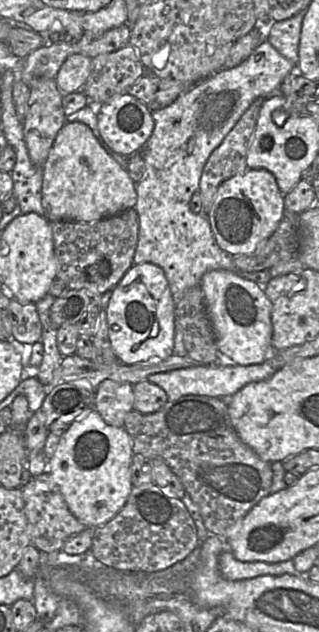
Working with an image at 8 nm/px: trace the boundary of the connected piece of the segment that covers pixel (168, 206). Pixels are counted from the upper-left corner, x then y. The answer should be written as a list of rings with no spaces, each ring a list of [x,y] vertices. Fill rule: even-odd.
[[[267,41],[262,42],[259,46],[255,48],[253,53],[240,65],[237,67],[231,68],[231,69],[222,69],[218,71],[217,73],[213,74],[212,76],[208,77],[207,79],[200,81],[193,85],[187,92],[180,95],[171,105],[168,107],[153,111],[152,112],[152,118],[154,120],[154,129],[151,137],[147,141],[146,145],[144,146],[142,151],[142,157],[144,158],[146,172],[144,175],[144,178],[136,184],[136,192],[137,192],[137,202],[134,207],[136,212],[139,216],[139,233],[138,233],[138,244],[137,248],[134,254],[133,262],[134,264],[141,264],[144,262],[151,262],[158,266],[160,266],[167,277],[169,287],[172,293],[173,302],[174,305],[178,304],[178,302],[181,300],[183,293],[190,287],[193,286],[199,286],[200,281],[203,277],[203,275],[209,271],[212,270],[228,270],[233,272],[234,274],[254,282],[255,284],[258,284],[263,289],[266,287],[266,285],[271,280],[271,272],[270,269],[264,269],[262,271],[256,271],[256,272],[245,272],[240,270],[233,261],[233,255],[229,254],[228,252],[224,251],[216,242],[215,237],[213,235],[211,225],[209,222],[208,217],[203,217],[199,214],[195,214],[190,210],[189,203],[191,200],[192,195],[199,191],[199,184],[201,175],[204,169],[204,166],[212,154],[212,152],[220,146],[220,144],[223,142],[224,138],[227,136],[227,134],[232,130],[232,128],[235,126],[235,124],[238,122],[238,120],[241,118],[243,113],[248,109],[248,107],[251,105],[251,103],[259,98],[259,97],[270,97],[271,95],[282,95],[279,92],[279,87],[284,80],[284,78],[289,75],[293,69],[294,66],[287,58],[282,56],[270,43]]]

